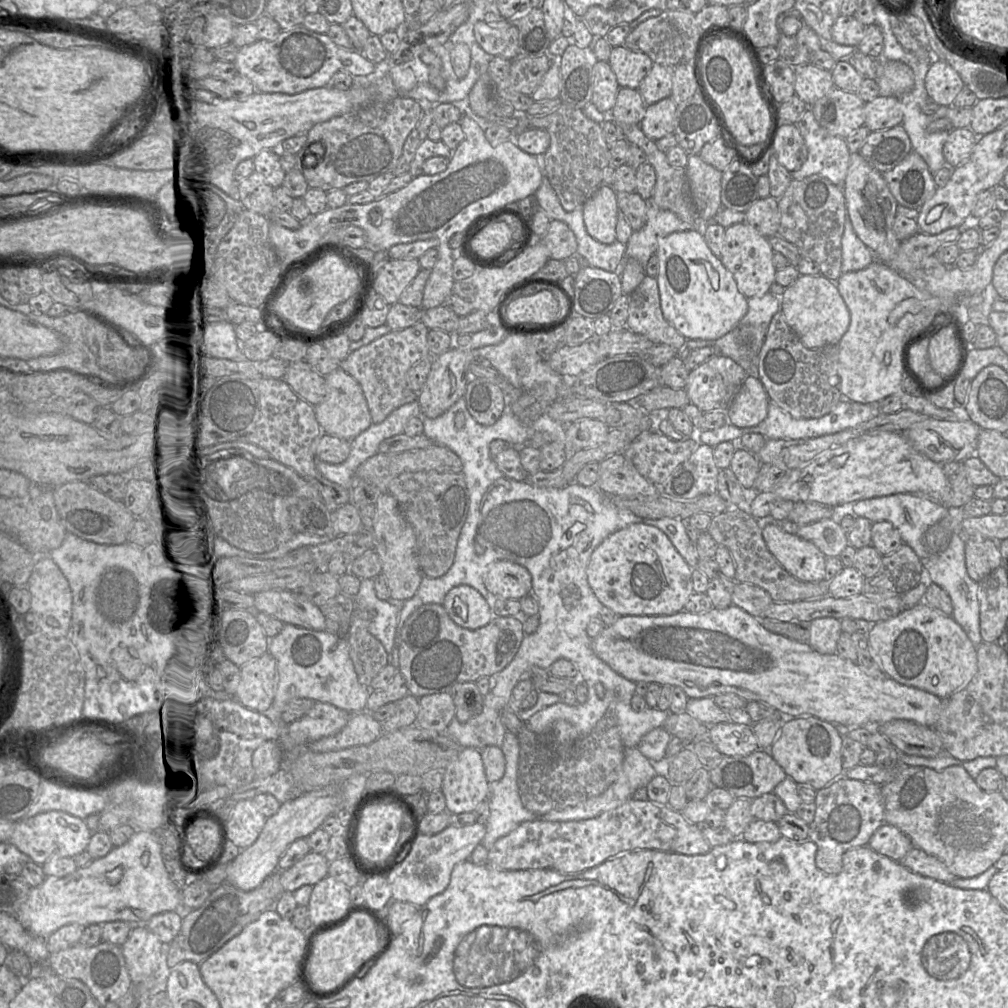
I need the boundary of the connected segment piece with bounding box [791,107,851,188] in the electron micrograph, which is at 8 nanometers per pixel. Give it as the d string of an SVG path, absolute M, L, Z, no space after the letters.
M807 108L796 123L808 149L808 156L792 179L800 180L820 175L838 187L843 187L850 164L851 152L845 138L829 134L817 122L811 108Z

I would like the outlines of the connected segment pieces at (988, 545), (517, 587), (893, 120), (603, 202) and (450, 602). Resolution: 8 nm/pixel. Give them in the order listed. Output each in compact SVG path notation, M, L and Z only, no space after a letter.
M966 537L965 565L969 577L979 583L992 571L1007 565L998 549L999 542L983 537Z
M508 560L494 562L488 569L484 584L499 599L520 600L532 592L530 572Z
M879 95L864 105L864 126L871 132L902 124L903 105L899 97Z
M601 185L582 206L584 225L588 234L603 244L616 239L619 208L617 192L610 185Z
M469 585L452 588L442 605L457 625L470 630L484 627L494 617L489 603Z

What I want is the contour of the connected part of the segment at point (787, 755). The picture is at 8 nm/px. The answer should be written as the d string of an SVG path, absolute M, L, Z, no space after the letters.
M816 717L795 718L785 722L769 748L769 754L797 784L809 785L815 791L843 775L841 749L844 736L829 722Z

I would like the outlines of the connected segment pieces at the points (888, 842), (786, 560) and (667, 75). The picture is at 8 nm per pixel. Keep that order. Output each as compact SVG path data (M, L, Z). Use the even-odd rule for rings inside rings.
M882 824L871 836L868 846L875 852L901 862L913 844L908 836L890 824Z
M774 524L764 525L762 536L771 554L793 577L804 582L824 581L826 556L812 542L787 533Z
M653 64L649 73L637 88L646 105L651 105L664 98L670 97L674 68L675 67Z

